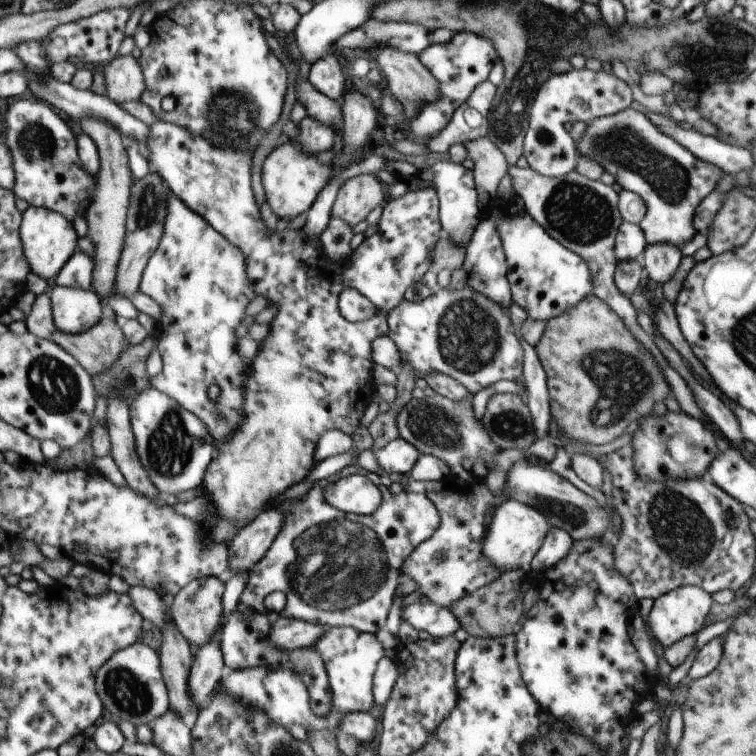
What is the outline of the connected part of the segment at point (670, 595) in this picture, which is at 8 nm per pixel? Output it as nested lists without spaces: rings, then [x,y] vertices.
[[[693,585],[677,587],[653,601],[647,615],[646,627],[655,641],[667,648],[678,640],[685,639],[689,634],[697,633],[703,626],[703,618],[710,612],[709,606],[712,606],[711,596],[702,588]]]

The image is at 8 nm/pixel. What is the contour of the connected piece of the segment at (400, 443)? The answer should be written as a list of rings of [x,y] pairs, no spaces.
[[[401,437],[393,439],[373,453],[384,474],[397,472],[406,475],[420,455],[412,444],[405,442]]]

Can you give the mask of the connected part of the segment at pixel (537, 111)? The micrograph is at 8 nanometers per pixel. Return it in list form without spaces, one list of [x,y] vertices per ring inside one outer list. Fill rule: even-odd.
[[[586,67],[549,75],[538,88],[530,106],[528,127],[523,137],[523,158],[527,166],[548,177],[562,177],[575,167],[576,146],[563,128],[566,122],[587,123],[594,117],[602,117],[625,110],[632,102],[632,92],[625,81],[600,69],[597,72]]]

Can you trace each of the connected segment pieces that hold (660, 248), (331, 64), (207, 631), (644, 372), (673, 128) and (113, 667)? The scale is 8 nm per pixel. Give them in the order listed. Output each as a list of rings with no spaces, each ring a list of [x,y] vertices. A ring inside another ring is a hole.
[[[651,243],[643,249],[640,261],[644,275],[657,288],[673,276],[681,257],[679,248],[672,244]]]
[[[327,54],[310,64],[307,75],[307,80],[316,91],[336,101],[339,101],[345,92],[340,63],[338,54]]]
[[[208,576],[192,580],[181,591],[174,594],[170,604],[172,621],[193,649],[207,644],[211,637],[220,632],[224,620],[222,614],[222,595],[224,593],[225,584],[223,580],[218,577]]]
[[[593,294],[549,319],[534,349],[546,376],[550,417],[557,425],[558,433],[568,440],[607,444],[621,436],[628,424],[647,415],[657,400],[663,400],[669,394],[654,358],[639,344],[614,309]]]
[[[647,112],[645,114],[663,133],[678,141],[699,160],[723,169],[724,174],[731,176],[739,170],[749,172],[753,159],[748,150],[721,142],[716,136],[707,136],[693,129],[685,129],[676,123],[667,113]]]
[[[137,642],[112,654],[109,660],[99,667],[97,679],[99,700],[112,719],[127,720],[135,727],[147,725],[151,728],[155,718],[161,716],[168,708],[168,694],[160,673],[158,654],[144,642]]]

